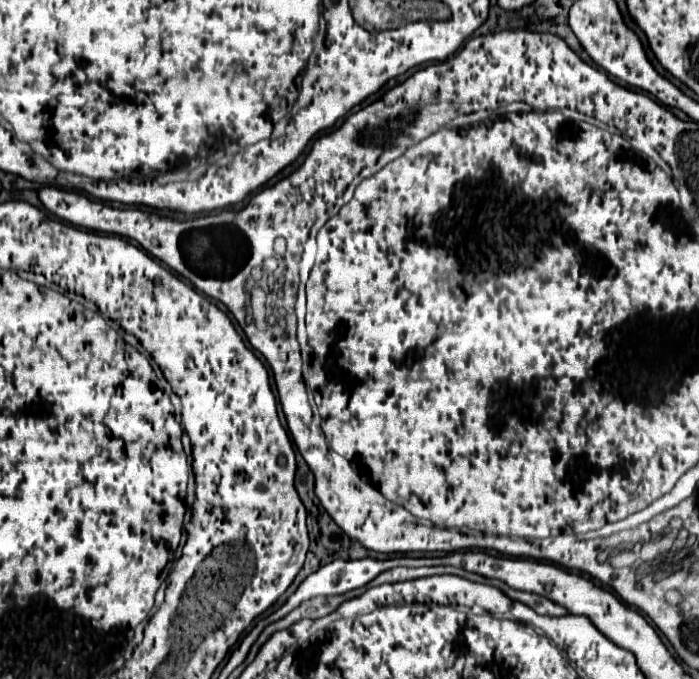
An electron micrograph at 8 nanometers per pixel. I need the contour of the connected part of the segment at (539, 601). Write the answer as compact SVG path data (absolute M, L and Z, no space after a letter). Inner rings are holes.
M504 584L502 592L508 594L510 598L518 600L518 602L524 602L532 610L536 610L538 614L548 614L548 616L566 616L568 614L568 610L564 606L558 606L558 604L554 604L552 600L548 600L544 596L538 596L538 594L532 594L532 592L524 592L524 590L514 590L508 584Z

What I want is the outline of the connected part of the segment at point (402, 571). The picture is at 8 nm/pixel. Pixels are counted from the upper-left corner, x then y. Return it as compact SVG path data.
M392 568L392 570L386 570L380 576L376 576L376 580L372 580L372 586L380 586L384 582L414 580L414 578L422 578L422 576L430 576L430 574L436 574L436 568Z

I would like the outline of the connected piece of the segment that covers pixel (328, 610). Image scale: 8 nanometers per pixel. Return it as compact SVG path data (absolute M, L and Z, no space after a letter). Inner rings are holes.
M354 590L354 592L348 592L348 594L340 594L340 596L316 596L316 598L310 598L306 602L302 602L296 610L292 610L290 614L286 614L282 620L274 622L272 626L268 626L264 630L264 634L272 634L276 630L282 630L282 628L288 628L292 626L294 622L302 620L302 618L322 618L322 616L328 616L332 614L342 602L358 596L360 590Z

